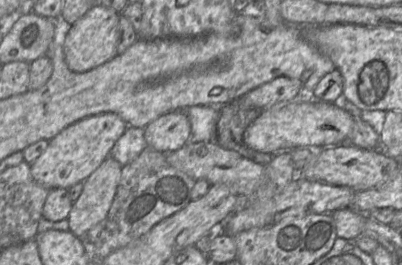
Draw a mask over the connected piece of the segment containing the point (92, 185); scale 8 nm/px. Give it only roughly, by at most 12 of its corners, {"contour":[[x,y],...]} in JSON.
{"contour":[[112,156],[83,181],[67,220],[80,237],[108,214],[122,166]]}

